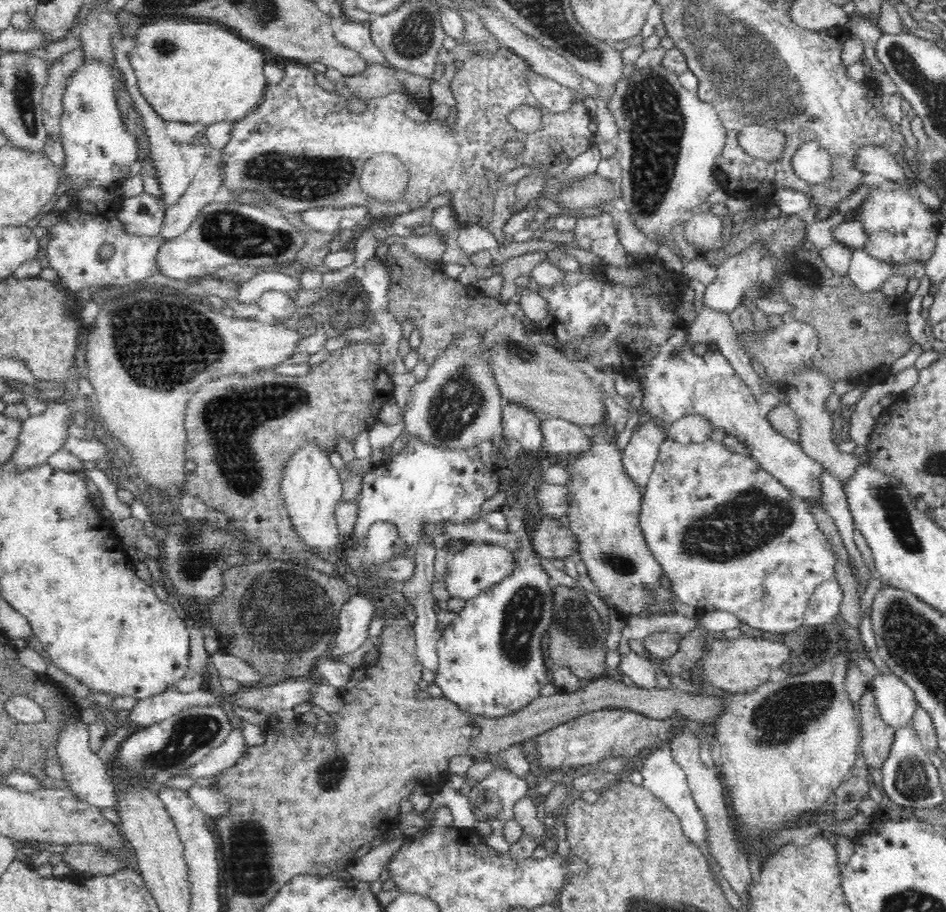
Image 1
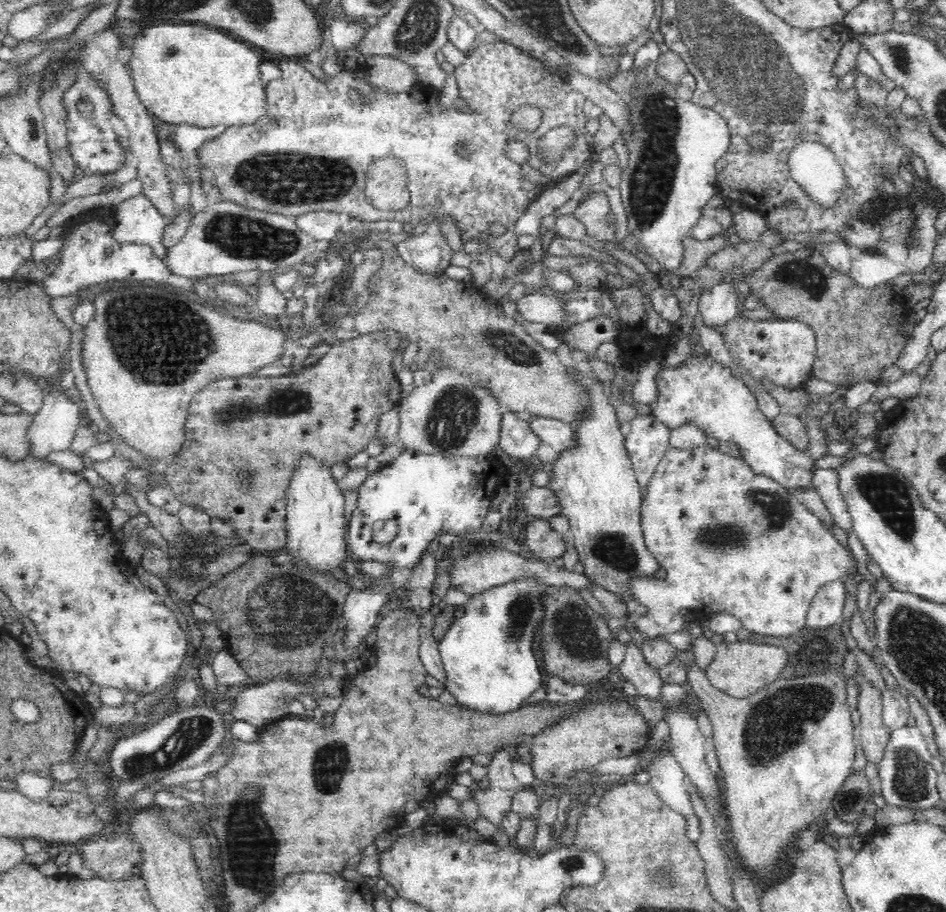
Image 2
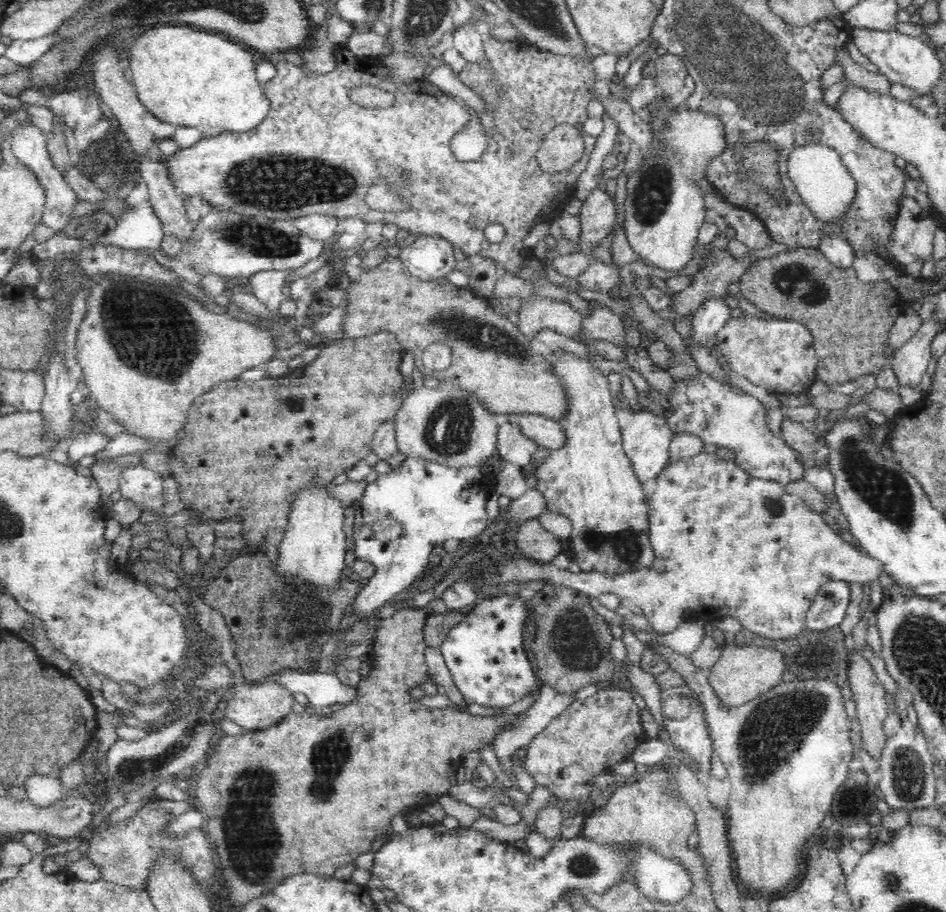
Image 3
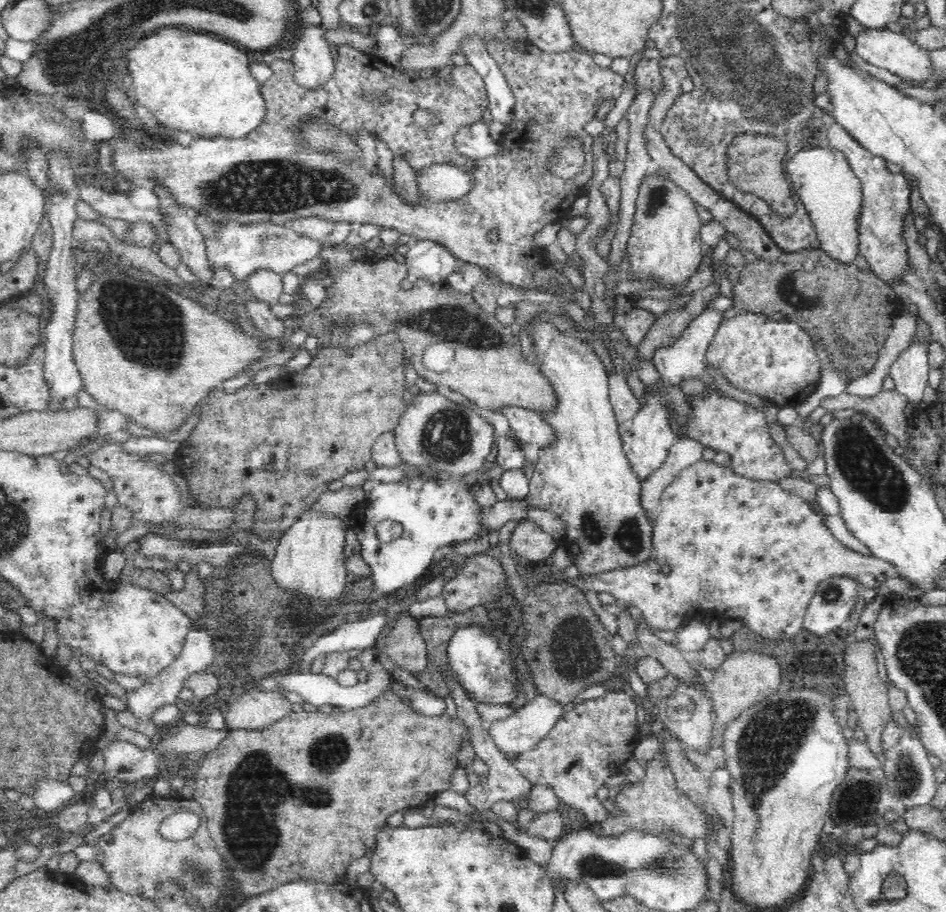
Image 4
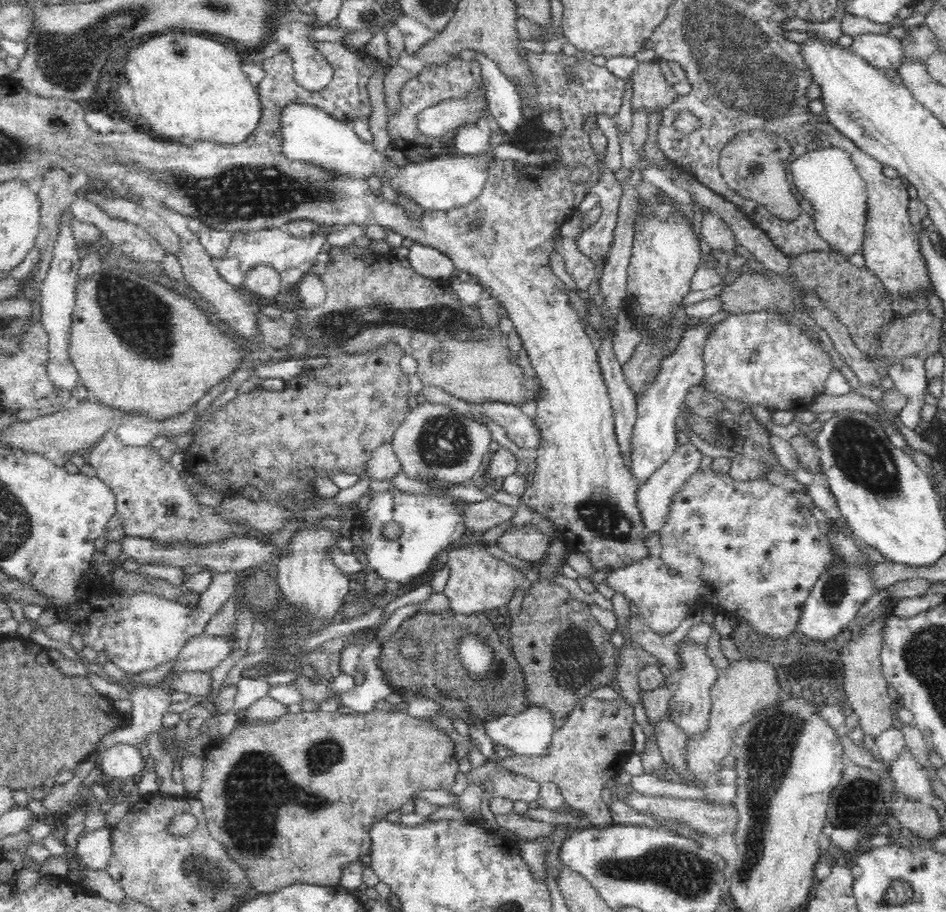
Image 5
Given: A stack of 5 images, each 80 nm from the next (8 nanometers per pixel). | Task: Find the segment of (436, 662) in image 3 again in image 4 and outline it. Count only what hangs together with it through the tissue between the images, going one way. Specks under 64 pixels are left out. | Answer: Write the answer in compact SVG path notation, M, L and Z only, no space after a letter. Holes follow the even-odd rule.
M446 678L446 681L448 681L448 687L450 687L450 691L452 691L452 699L454 699L453 702L456 705L459 719L462 723L464 723L464 725L466 725L466 729L468 729L468 735L470 735L470 741L474 747L474 751L476 751L476 756L484 761L484 763L486 763L489 767L488 782L486 782L486 785L484 786L486 796L465 797L470 800L470 804L479 812L490 810L491 806L496 802L500 802L500 800L512 802L516 799L526 800L530 796L530 793L536 784L532 784L532 782L518 771L518 769L514 768L514 766L512 766L512 764L507 760L508 756L497 748L495 740L492 736L490 736L488 731L488 724L482 721L482 717L476 709L478 707L476 701L469 698L469 696L465 693L465 690L463 690L461 685L457 684L455 680Z

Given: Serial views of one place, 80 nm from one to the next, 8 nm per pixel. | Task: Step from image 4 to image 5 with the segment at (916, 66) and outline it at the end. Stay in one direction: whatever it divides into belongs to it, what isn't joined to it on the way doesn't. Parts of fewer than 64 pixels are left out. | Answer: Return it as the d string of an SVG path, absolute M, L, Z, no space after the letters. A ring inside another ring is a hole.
M859 34L852 39L850 47L878 68L900 68L906 58L900 39L887 34Z

